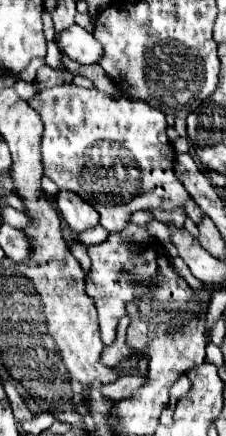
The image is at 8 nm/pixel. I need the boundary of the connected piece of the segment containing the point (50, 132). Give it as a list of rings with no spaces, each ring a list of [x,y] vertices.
[[[75,83],[71,85],[59,85],[53,89],[45,89],[35,93],[33,99],[29,99],[29,105],[39,113],[45,131],[41,137],[41,161],[43,161],[43,173],[55,181],[59,187],[65,189],[79,189],[81,187],[81,171],[77,171],[77,161],[81,161],[83,153],[93,147],[99,141],[115,141],[119,145],[123,145],[125,149],[131,151],[133,157],[137,157],[137,167],[141,169],[141,189],[143,189],[143,209],[167,209],[167,211],[175,211],[181,209],[195,225],[201,223],[201,209],[197,207],[197,203],[193,203],[193,199],[189,199],[189,193],[185,191],[185,187],[181,187],[181,181],[173,175],[173,147],[169,145],[167,139],[167,123],[165,123],[165,113],[149,107],[149,103],[139,101],[139,99],[129,99],[129,97],[117,97],[111,99],[109,95],[97,91],[97,89],[83,89],[77,87]]]

